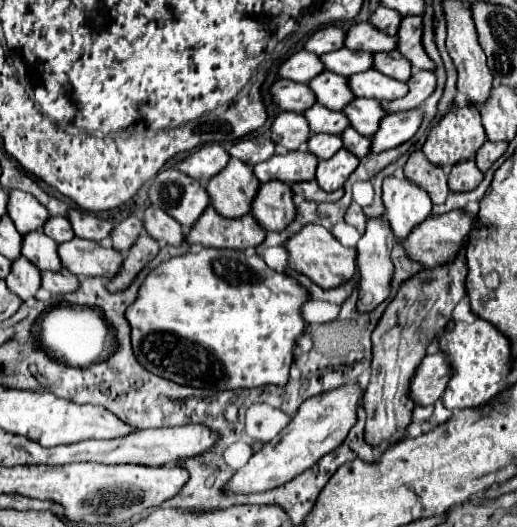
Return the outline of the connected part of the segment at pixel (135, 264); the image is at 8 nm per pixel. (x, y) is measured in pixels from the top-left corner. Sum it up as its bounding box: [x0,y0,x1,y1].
[108,233,158,291]

